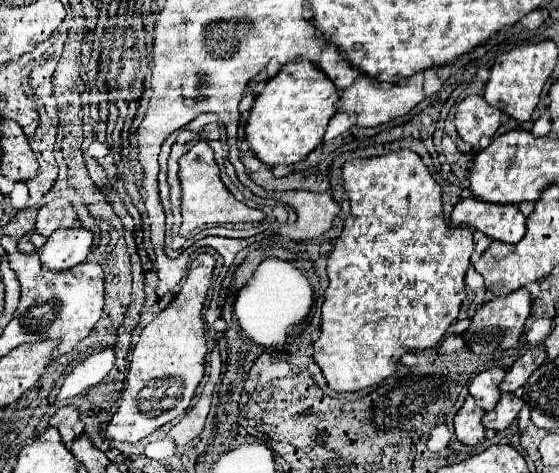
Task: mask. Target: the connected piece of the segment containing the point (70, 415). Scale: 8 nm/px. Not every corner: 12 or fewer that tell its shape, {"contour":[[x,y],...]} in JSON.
{"contour":[[59,408],[51,426],[59,428],[65,444],[75,438],[77,408]]}

